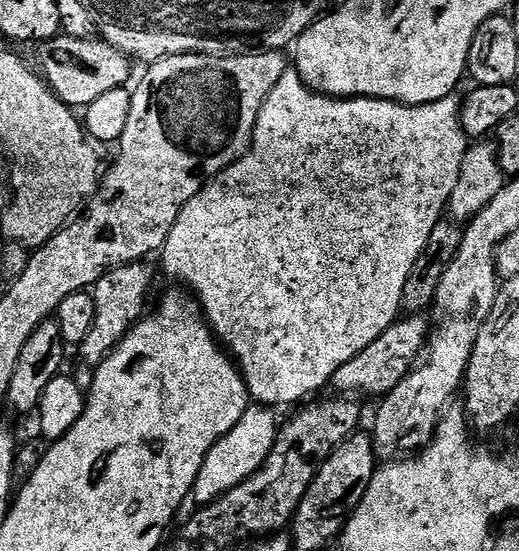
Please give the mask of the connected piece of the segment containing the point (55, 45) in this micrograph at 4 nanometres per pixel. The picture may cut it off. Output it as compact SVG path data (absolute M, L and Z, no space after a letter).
M58 34L53 39L44 41L40 48L40 75L56 96L74 109L84 109L91 102L95 102L95 98L107 94L107 90L123 88L130 83L128 81L130 57L100 38L84 40Z

